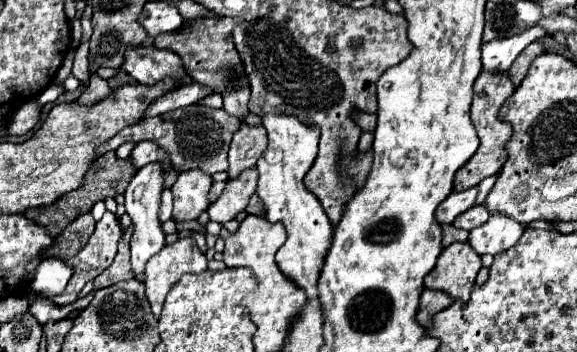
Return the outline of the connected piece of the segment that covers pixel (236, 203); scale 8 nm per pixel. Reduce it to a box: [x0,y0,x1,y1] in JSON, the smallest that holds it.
[208,169,258,223]

